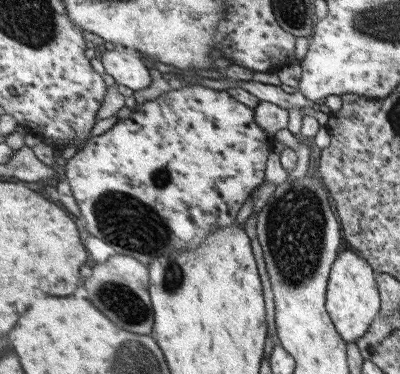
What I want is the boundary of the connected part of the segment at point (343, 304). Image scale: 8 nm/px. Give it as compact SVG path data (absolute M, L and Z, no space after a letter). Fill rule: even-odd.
M348 250L340 253L336 259L336 273L332 273L332 289L327 289L327 292L328 309L332 309L332 317L336 317L335 328L340 329L345 342L356 342L369 330L380 311L378 288L374 271L364 259Z

